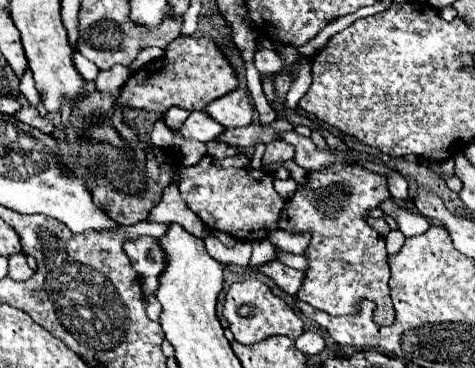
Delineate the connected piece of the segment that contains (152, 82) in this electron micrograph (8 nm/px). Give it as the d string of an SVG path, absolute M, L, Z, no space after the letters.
M177 37L165 49L165 55L131 75L125 83L119 103L135 109L167 113L171 107L187 111L203 111L211 101L237 89L237 77L227 59L217 51L211 39L205 37Z

